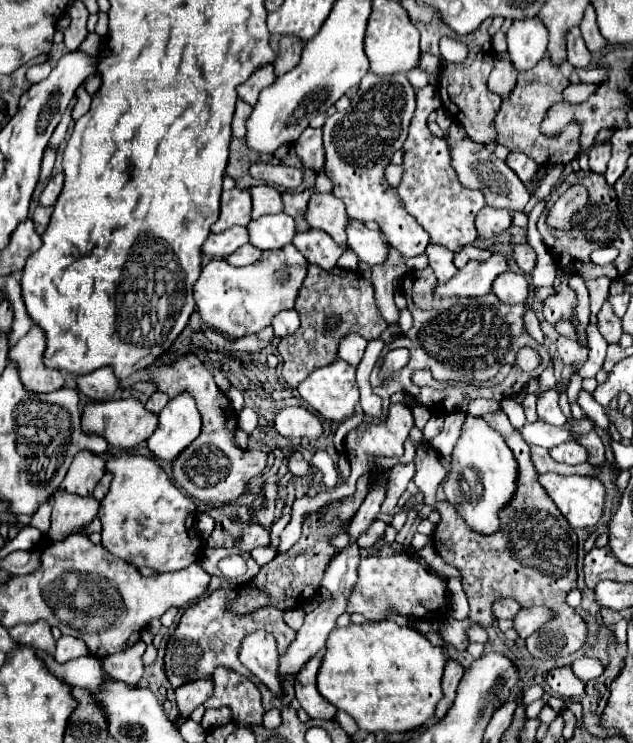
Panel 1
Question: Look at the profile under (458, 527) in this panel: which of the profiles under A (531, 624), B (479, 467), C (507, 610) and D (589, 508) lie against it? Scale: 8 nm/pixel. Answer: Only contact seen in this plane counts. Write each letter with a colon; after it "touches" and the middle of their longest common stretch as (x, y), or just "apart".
A: touches (545, 622)
B: touches (507, 502)
C: touches (504, 597)
D: touches (554, 502)

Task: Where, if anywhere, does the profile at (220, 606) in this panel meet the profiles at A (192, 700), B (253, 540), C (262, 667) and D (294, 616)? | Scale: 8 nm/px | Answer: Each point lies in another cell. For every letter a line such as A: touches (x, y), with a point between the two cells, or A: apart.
A: touches (193, 680)
B: apart
C: touches (250, 670)
D: touches (287, 624)

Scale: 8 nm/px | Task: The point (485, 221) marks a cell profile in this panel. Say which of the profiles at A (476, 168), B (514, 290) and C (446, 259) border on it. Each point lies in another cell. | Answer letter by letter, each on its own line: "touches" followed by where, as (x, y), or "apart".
A: touches (499, 207)
B: apart
C: apart

